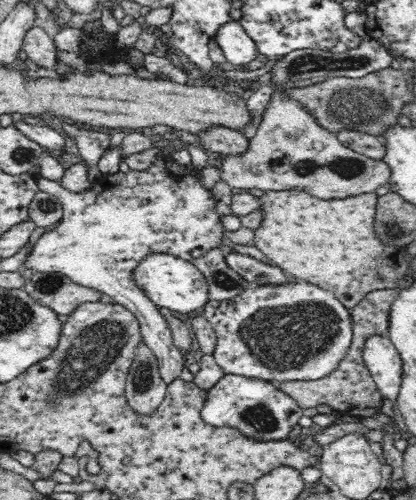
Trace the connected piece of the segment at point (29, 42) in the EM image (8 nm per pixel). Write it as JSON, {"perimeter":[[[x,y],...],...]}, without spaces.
{"perimeter":[[[32,27],[23,40],[22,49],[24,59],[32,63],[32,66],[54,68],[57,64],[57,52],[51,36],[48,36],[41,28]]]}

